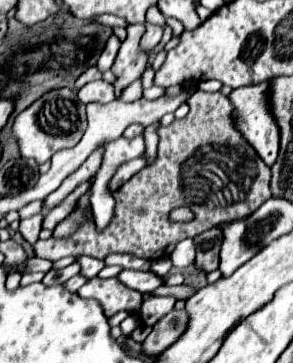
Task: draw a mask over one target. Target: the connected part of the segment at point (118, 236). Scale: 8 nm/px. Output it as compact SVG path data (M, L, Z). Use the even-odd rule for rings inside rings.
M197 90L189 100L189 114L183 120L173 120L169 126L157 128L159 134L159 156L157 162L149 168L143 168L137 172L129 182L125 182L117 192L115 192L115 214L107 226L107 230L97 230L95 222L83 222L75 234L69 234L67 238L55 238L51 236L49 240L37 240L33 244L35 256L47 258L47 260L59 260L63 256L69 256L67 252L79 252L75 256L93 256L103 260L107 254L113 252L125 252L133 254L145 260L157 260L163 256L169 256L177 242L185 238L195 238L203 230L209 230L217 224L223 222L233 222L239 218L249 216L255 208L259 208L267 198L271 198L271 168L257 156L257 152L249 146L249 142L241 136L241 132L235 128L235 118L233 118L233 104L229 102L227 96L221 92L201 92ZM187 206L195 212L195 220L185 222L185 224L175 224L169 220L169 212L173 208Z

